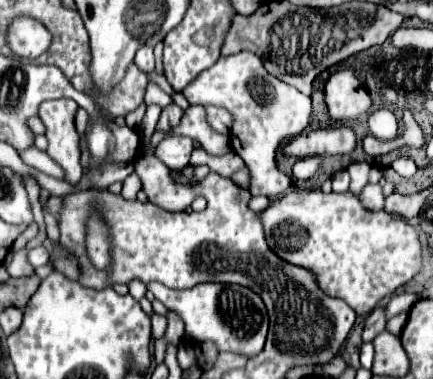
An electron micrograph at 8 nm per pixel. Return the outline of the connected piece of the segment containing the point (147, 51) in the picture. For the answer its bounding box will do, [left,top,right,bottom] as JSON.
[134,46,154,72]

